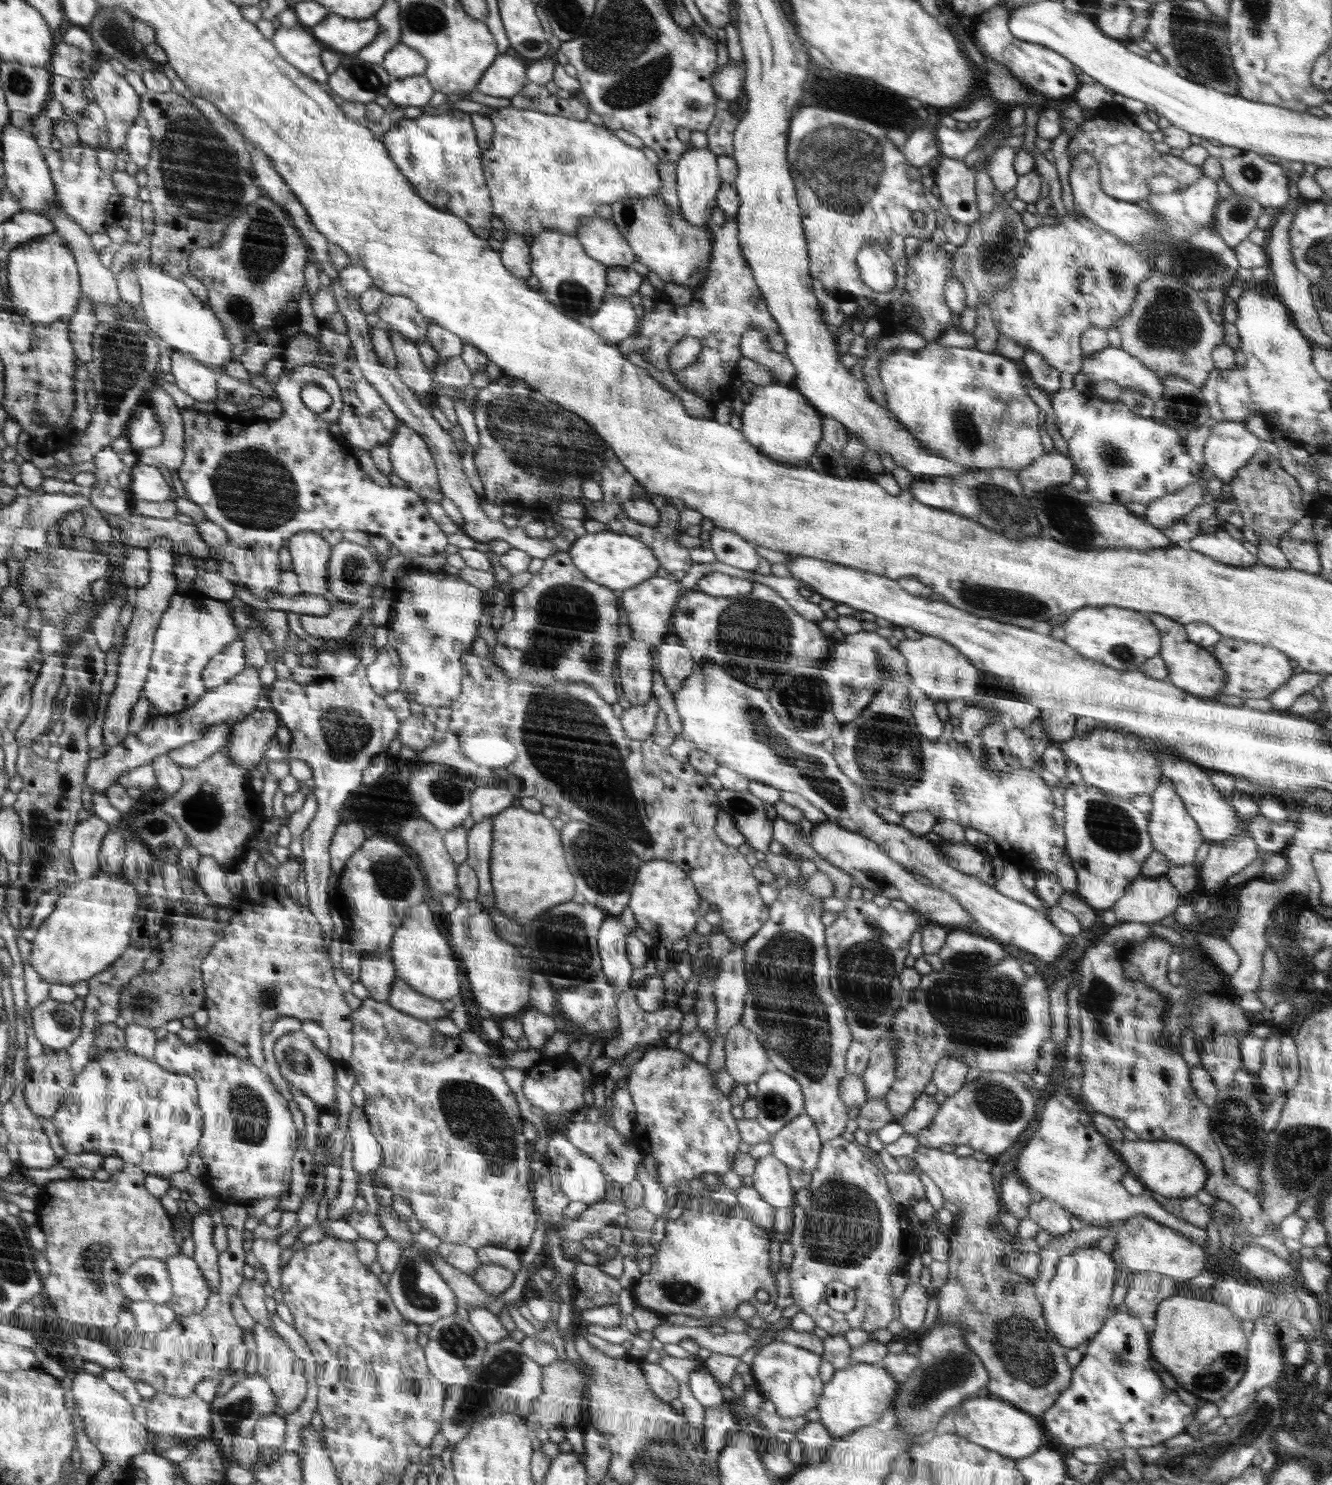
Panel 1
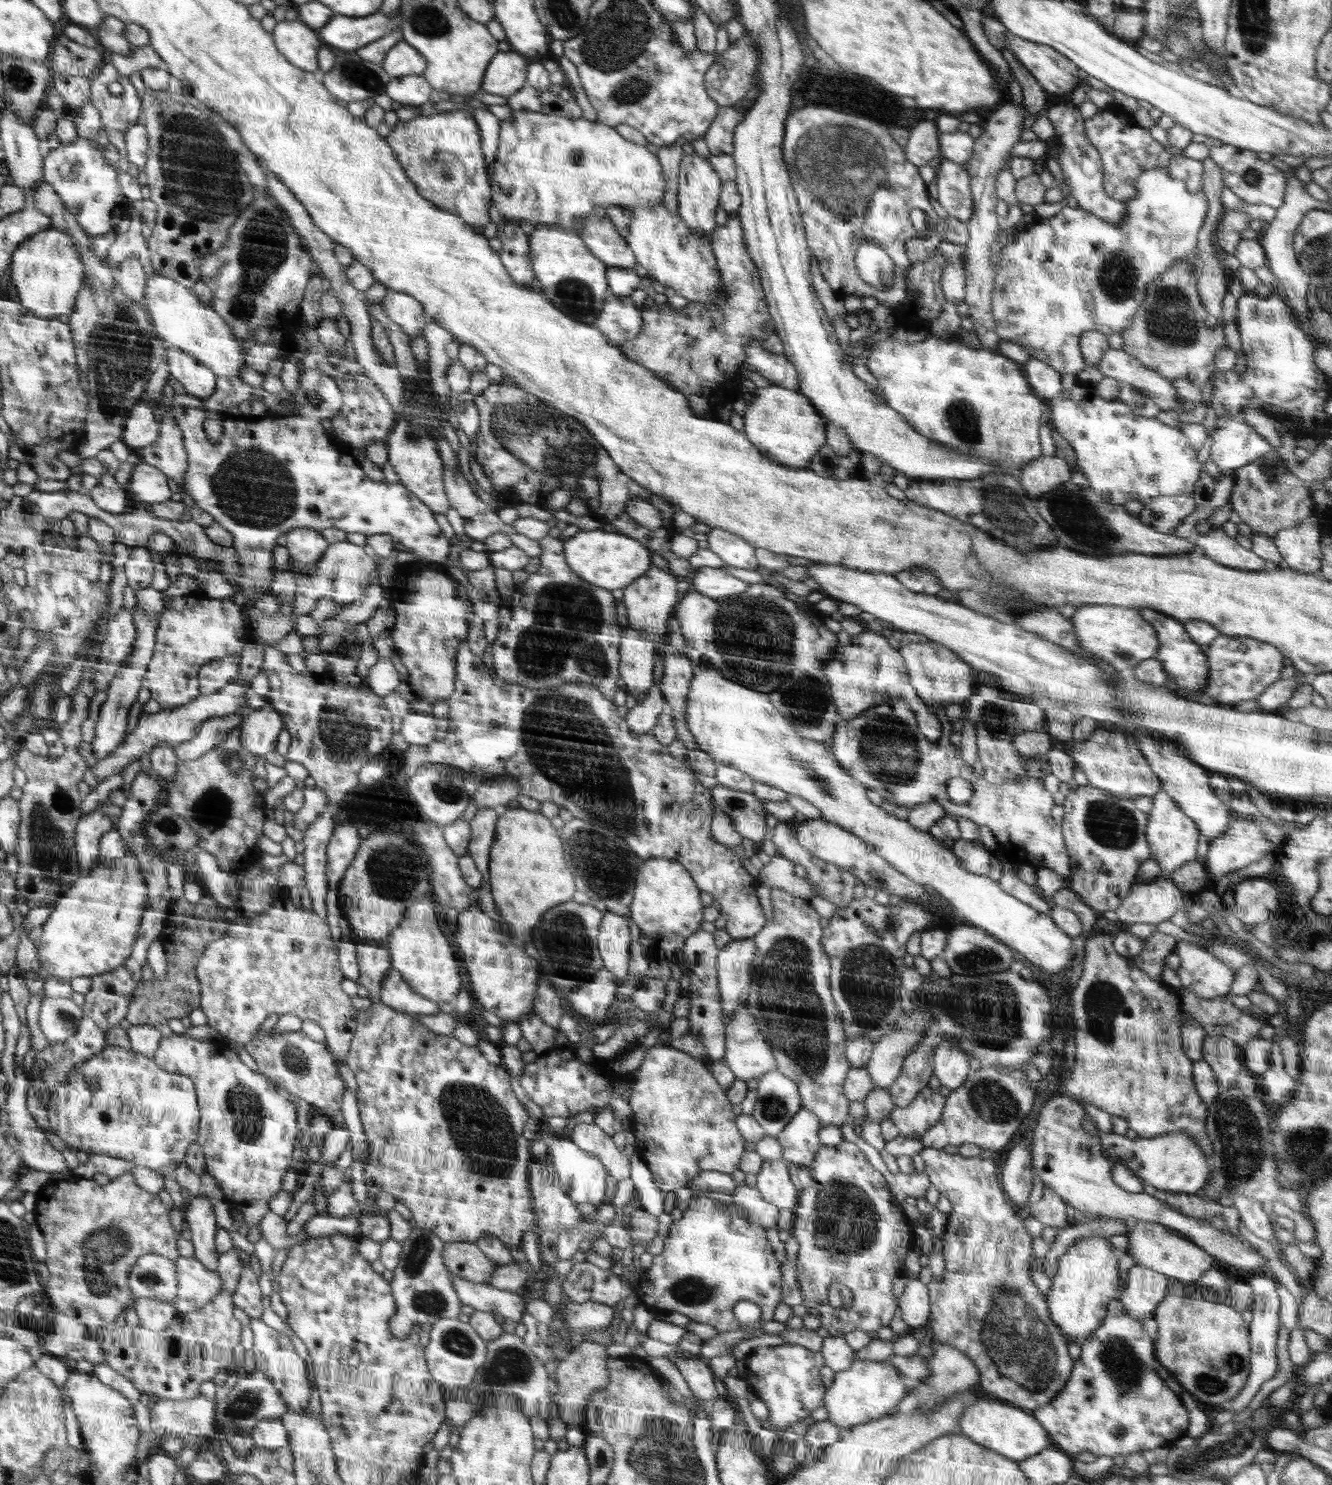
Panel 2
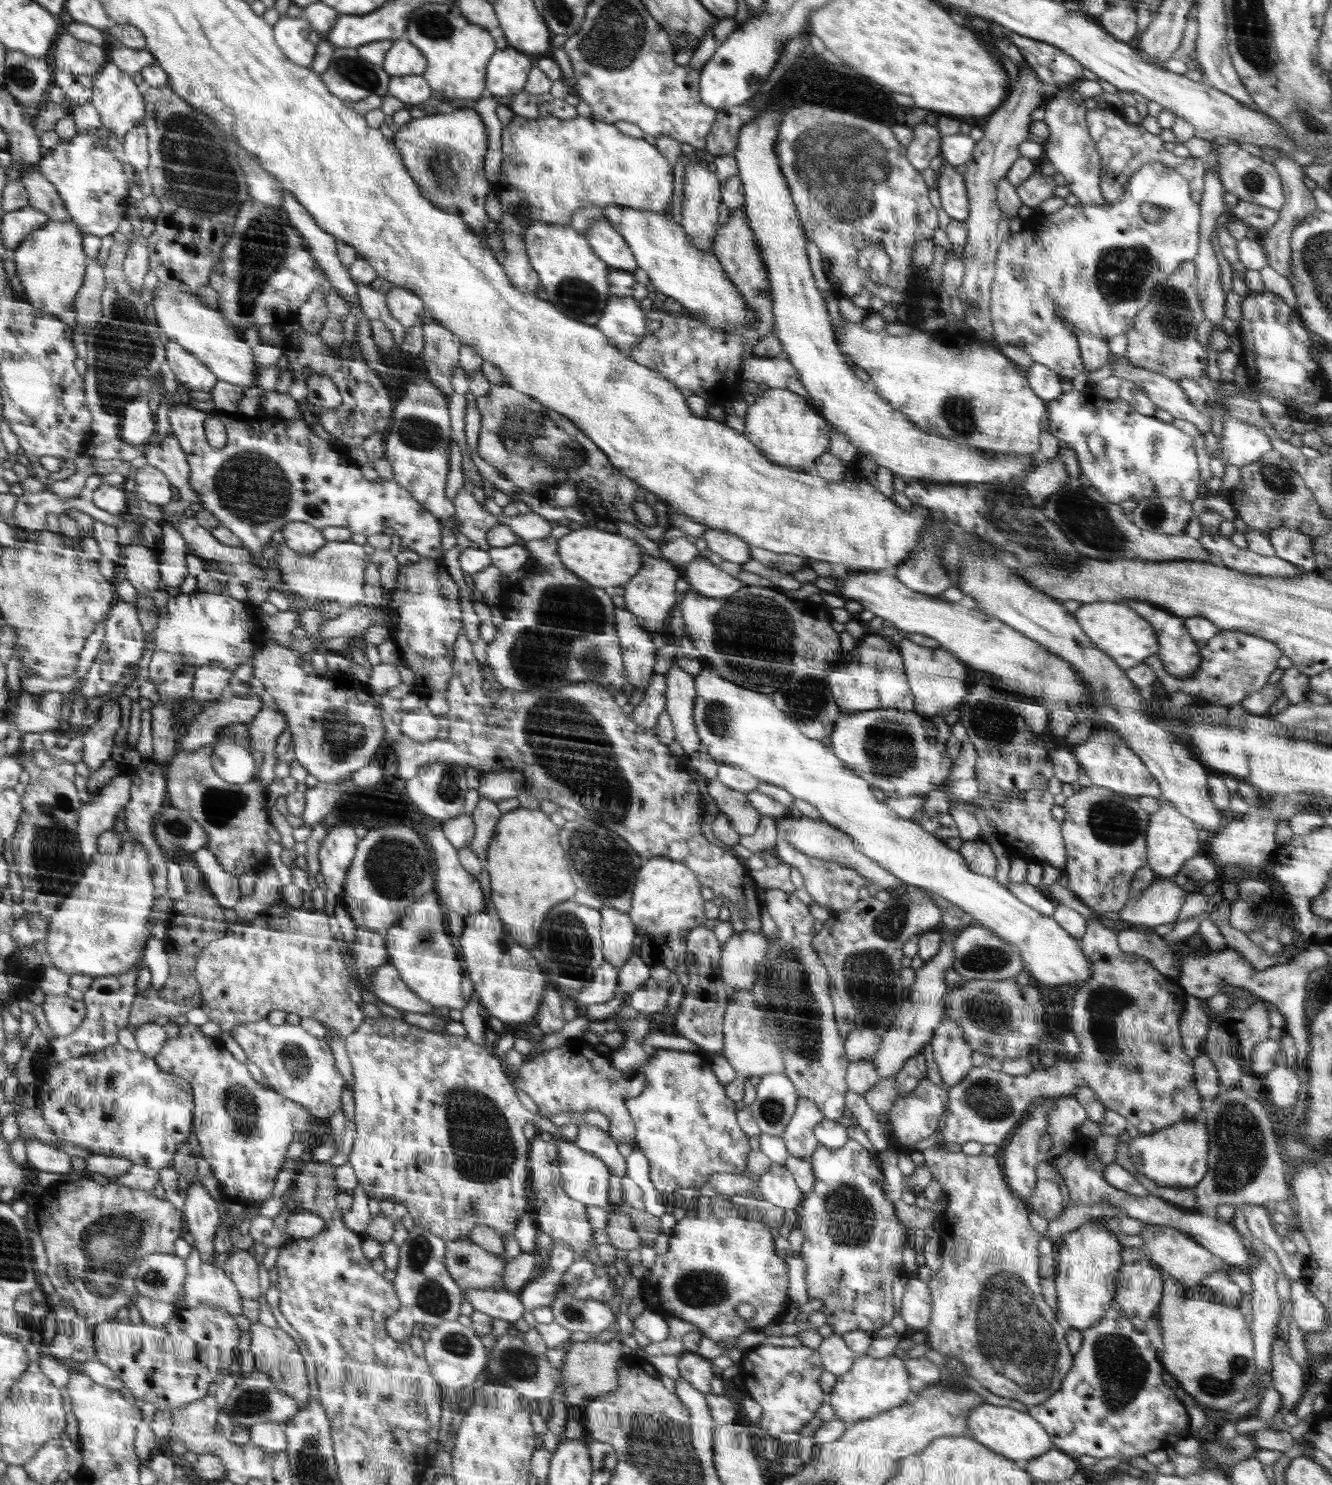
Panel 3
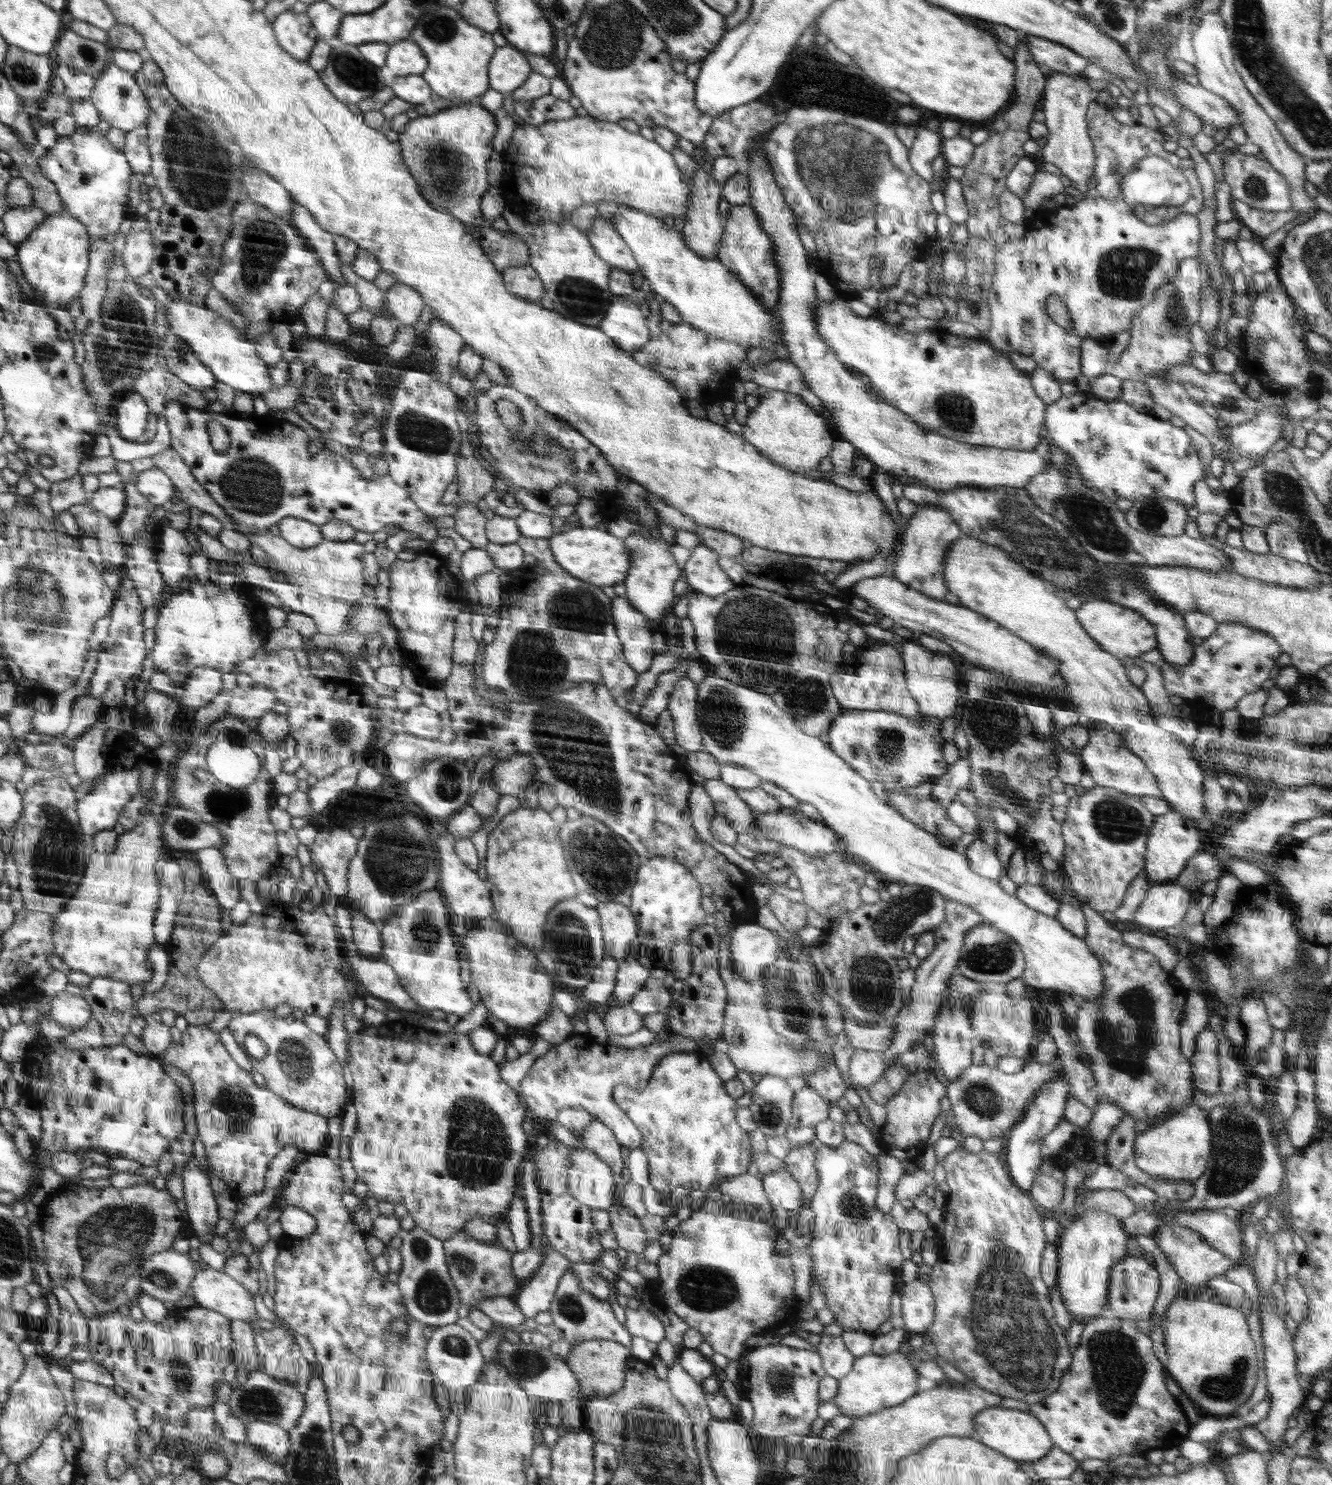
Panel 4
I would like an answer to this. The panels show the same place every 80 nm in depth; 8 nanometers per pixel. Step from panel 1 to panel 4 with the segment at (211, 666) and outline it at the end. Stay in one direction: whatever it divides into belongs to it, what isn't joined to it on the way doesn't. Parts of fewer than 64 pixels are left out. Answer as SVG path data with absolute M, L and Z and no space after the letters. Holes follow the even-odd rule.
M196 667L189 674L185 685L176 694L180 710L184 708L199 709L207 704L224 689L222 688L222 672L212 667Z

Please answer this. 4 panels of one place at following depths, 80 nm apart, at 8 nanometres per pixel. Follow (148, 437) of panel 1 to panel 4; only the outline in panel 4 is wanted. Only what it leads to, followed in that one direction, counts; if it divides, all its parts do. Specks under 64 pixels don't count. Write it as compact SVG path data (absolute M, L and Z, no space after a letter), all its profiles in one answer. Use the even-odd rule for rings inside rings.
M137 393L128 394L115 406L114 426L126 440L135 441L136 437L144 434L148 414L150 412L144 398Z

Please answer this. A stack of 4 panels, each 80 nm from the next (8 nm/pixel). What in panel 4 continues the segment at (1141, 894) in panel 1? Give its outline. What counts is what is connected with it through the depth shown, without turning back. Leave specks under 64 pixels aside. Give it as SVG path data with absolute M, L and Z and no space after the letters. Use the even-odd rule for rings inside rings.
M1176 882L1152 885L1134 913L1133 922L1162 934L1183 922L1193 897L1192 892Z

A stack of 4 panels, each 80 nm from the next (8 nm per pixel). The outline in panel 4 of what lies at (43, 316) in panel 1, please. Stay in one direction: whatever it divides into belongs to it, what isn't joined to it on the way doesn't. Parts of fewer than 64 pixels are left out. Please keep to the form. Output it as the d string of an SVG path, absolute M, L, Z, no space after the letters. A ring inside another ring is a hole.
M66 211L49 215L29 234L28 240L17 246L16 260L24 278L36 293L35 301L42 306L66 309L84 285L88 267L90 238L87 226Z

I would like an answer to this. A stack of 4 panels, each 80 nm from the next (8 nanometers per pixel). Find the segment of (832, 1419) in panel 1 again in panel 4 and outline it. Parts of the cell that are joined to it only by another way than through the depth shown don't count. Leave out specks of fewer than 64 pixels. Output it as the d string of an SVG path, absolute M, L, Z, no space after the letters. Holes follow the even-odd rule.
M890 1352L880 1356L866 1354L856 1357L851 1371L844 1378L838 1379L839 1387L833 1401L842 1414L855 1417L866 1416L878 1410L901 1405L902 1402L914 1396L917 1393L918 1377L912 1358L908 1358L902 1352Z

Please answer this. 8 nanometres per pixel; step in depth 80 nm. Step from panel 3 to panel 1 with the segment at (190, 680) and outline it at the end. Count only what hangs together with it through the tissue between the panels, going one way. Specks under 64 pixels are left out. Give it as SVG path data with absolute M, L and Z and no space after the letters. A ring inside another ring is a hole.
M194 590L174 593L155 632L142 695L158 708L160 716L182 713L192 708L208 691L202 679L205 666L228 645L241 639L243 631L238 627L238 622L234 622L234 610L224 601L216 601Z

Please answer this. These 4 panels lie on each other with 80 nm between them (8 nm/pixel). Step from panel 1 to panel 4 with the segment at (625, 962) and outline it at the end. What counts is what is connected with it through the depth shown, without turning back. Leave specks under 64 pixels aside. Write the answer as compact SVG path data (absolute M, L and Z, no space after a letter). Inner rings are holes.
M601 902L597 910L600 912L601 929L604 931L606 956L616 960L626 958L630 943L637 937L638 930L629 906L619 902Z

